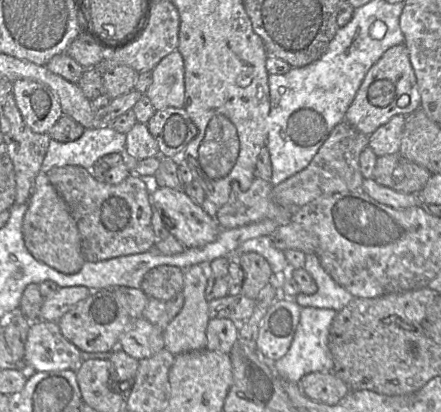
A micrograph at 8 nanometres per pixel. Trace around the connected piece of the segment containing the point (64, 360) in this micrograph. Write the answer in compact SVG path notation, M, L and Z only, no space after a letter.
M32 321L25 343L24 360L27 373L76 369L81 363L81 351L61 333L57 322Z

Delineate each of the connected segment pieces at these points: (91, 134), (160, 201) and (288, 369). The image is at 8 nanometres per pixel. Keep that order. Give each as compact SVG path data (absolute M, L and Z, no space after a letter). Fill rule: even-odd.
M110 125L85 129L78 139L70 142L50 139L41 171L47 172L53 167L65 165L91 169L102 156L123 150L125 143L125 134L116 131Z
M152 187L150 201L153 208L159 210L169 233L186 248L197 248L213 242L221 228L216 217L207 214L201 205L194 203L183 189Z
M315 307L301 308L300 320L288 352L282 358L270 362L274 373L281 380L298 383L304 375L312 372L332 372L333 359L328 348L328 333L332 320L336 314L337 311L333 309L315 308Z

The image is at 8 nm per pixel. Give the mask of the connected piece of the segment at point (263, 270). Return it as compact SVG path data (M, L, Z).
M244 253L239 255L236 260L244 272L241 295L255 300L267 284L275 281L268 261L260 254Z

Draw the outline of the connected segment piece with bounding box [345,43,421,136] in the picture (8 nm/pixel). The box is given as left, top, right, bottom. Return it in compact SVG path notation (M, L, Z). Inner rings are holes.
M403 44L389 48L366 73L351 105L345 122L366 136L386 124L395 115L409 115L421 106L421 96L416 75Z

